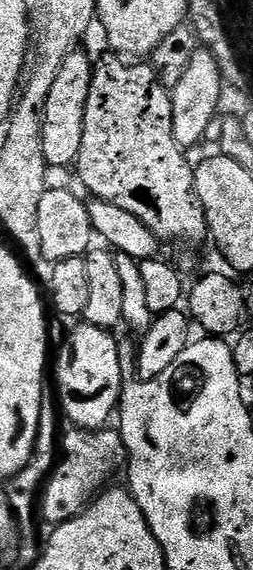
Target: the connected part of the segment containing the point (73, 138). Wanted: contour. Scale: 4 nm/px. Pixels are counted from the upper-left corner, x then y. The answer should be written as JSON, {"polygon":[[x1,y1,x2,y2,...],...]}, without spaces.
{"polygon":[[81,49,70,53,55,81,51,85,51,93,47,96,47,105,43,112,43,157,50,168,72,168,79,157,79,149,83,145,83,121,87,113,87,97,91,93,91,77,95,66]]}

